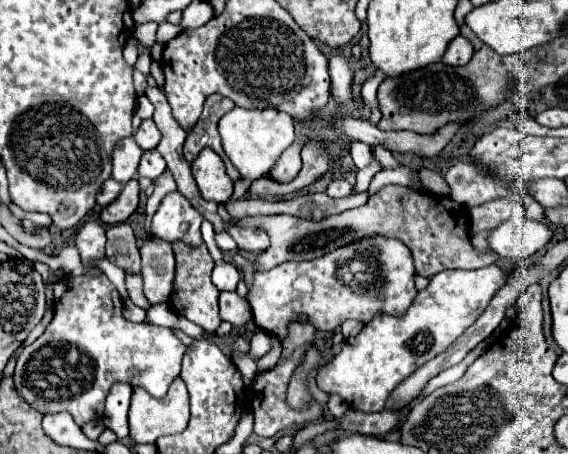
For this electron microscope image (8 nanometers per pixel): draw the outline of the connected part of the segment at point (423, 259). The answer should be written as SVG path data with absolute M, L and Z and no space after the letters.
M384 186L364 206L328 216L320 222L302 220L288 214L242 218L242 226L262 228L270 236L270 248L260 252L260 256L256 258L258 272L270 270L290 260L296 260L296 262L312 260L330 250L346 246L348 242L356 242L372 234L388 234L390 238L400 238L406 246L410 246L416 270L418 274L424 274L424 276L434 276L446 268L472 270L472 268L484 268L494 264L498 260L494 252L478 254L472 248L470 238L464 230L466 224L468 224L466 206L456 206L456 202L452 202L450 198L420 194L406 186Z

